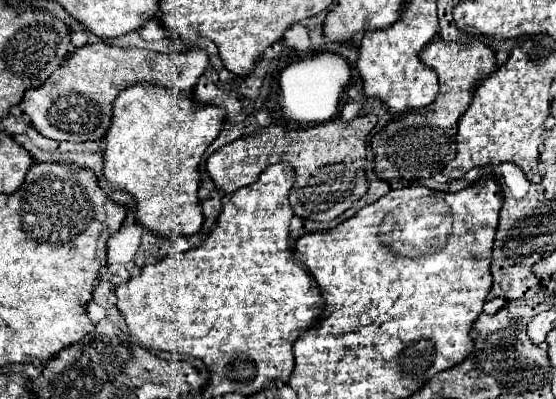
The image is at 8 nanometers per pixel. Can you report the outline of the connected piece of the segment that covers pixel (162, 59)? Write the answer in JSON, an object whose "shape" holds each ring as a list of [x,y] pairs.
{"shape":[[[105,42],[93,44],[93,46],[83,46],[77,48],[73,54],[65,58],[65,62],[51,74],[51,78],[45,80],[43,86],[31,88],[25,92],[19,108],[23,114],[31,118],[31,126],[43,134],[45,138],[51,140],[67,140],[67,142],[87,142],[87,140],[101,140],[109,128],[111,122],[111,106],[117,94],[131,84],[153,84],[161,88],[171,88],[181,94],[191,94],[193,86],[197,84],[199,76],[207,68],[207,54],[203,50],[189,50],[189,52],[179,52],[179,54],[161,54],[161,52],[149,52],[149,50],[139,50],[139,48],[117,48],[109,46]]]}

